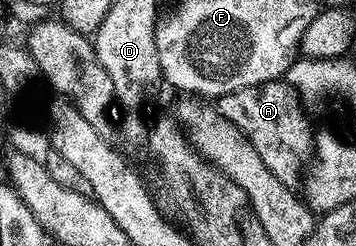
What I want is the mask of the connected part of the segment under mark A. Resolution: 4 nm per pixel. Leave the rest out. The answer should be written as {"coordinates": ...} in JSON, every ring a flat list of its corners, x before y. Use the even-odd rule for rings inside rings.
{"coordinates":[[287,78,222,94,215,97,214,103,222,118,230,118,230,122,234,122,234,126,246,134,250,146,258,150,258,158,266,162,270,174,274,174,278,182,290,189,295,189,301,183,302,165,309,159,314,146,314,128,308,125,308,116,304,113,306,108,298,90]]}

